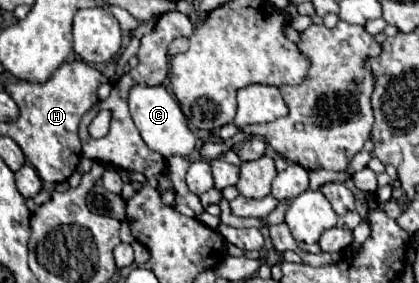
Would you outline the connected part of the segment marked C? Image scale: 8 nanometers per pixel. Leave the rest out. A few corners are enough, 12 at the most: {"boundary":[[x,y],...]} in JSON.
{"boundary":[[134,85],[132,119],[162,157],[186,157],[196,137],[162,85]]}

